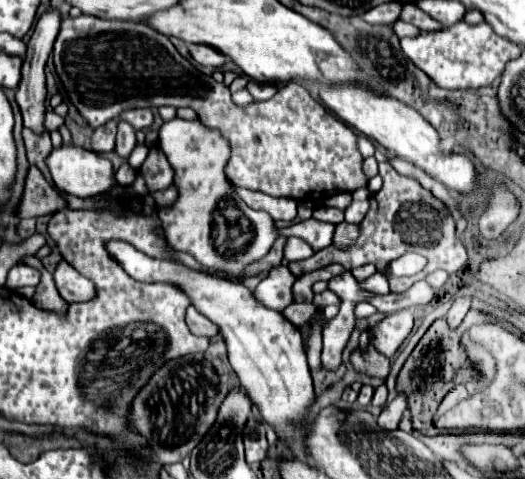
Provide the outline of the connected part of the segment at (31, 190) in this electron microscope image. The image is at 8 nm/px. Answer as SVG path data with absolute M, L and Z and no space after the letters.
M30 165L26 183L24 183L24 195L16 215L20 219L40 217L40 215L52 215L64 207L66 203L60 197L60 193L42 177L42 173L34 165Z

